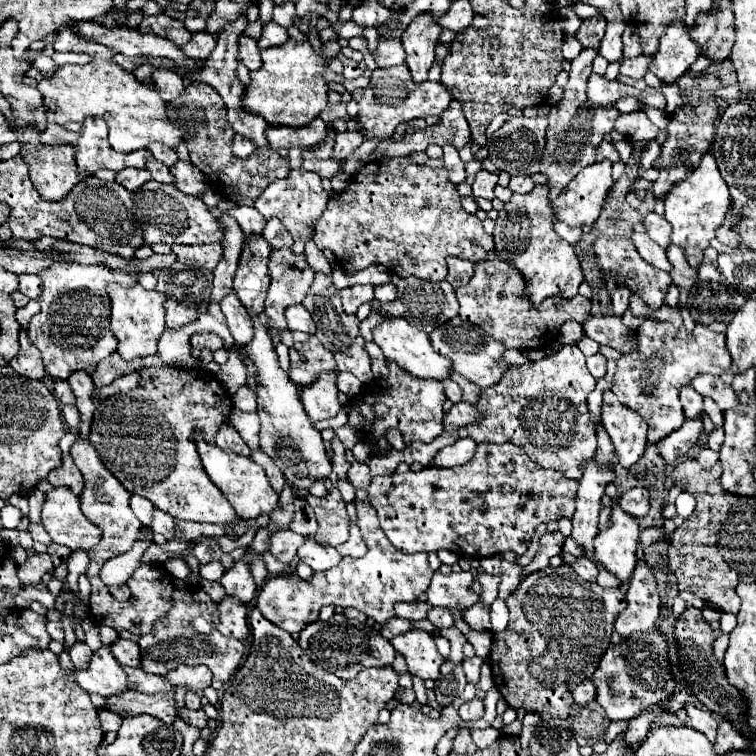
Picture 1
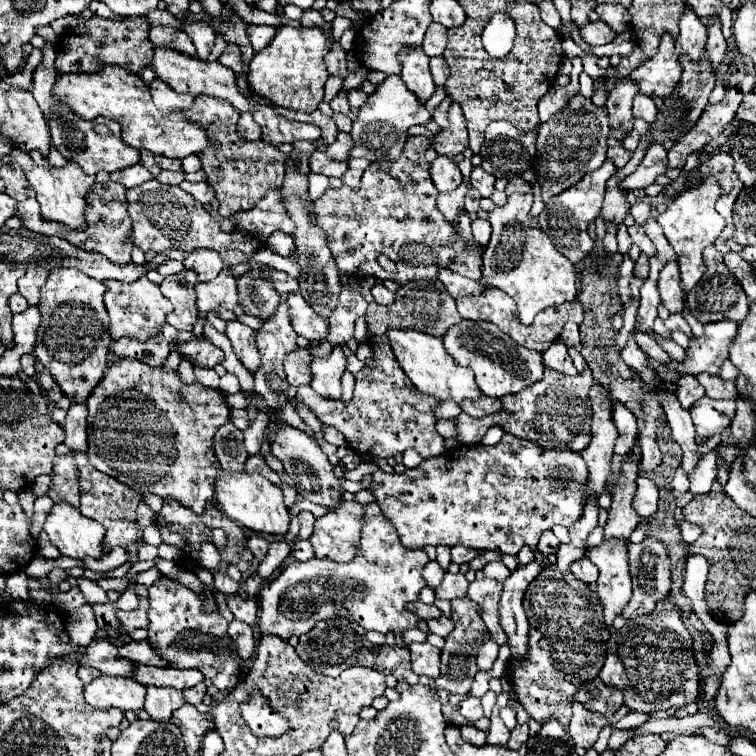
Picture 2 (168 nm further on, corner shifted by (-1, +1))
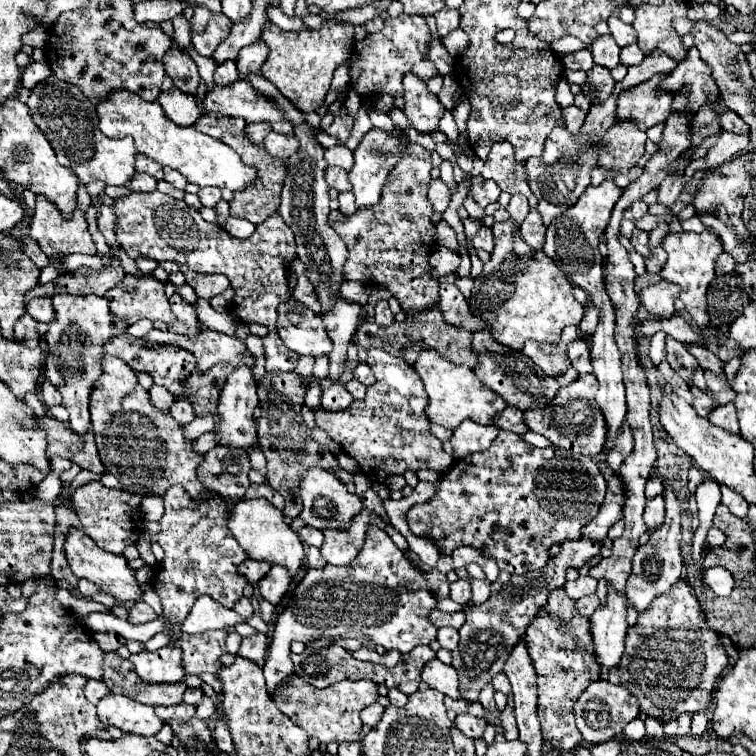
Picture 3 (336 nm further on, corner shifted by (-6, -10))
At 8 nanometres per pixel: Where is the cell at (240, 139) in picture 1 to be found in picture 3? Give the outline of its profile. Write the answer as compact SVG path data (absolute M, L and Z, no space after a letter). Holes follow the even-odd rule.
M256 123L256 125L246 125L246 135L252 143L262 143L264 137L272 131L272 127L268 127L268 123Z

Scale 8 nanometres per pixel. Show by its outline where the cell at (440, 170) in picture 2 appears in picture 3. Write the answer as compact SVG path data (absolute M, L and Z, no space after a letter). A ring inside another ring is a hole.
M434 179L430 183L430 189L428 189L428 201L432 203L432 209L436 213L442 213L448 209L448 203L450 203L450 191L448 187L440 181L440 179Z

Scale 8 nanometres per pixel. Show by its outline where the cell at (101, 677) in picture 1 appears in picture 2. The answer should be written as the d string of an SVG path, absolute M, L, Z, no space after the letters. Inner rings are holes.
M97 676L85 686L85 700L95 708L141 710L145 702L145 686L131 678Z

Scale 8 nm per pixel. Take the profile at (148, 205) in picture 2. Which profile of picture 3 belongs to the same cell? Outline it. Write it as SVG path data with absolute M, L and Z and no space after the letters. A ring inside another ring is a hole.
M152 191L152 193L128 193L114 203L116 213L116 239L124 251L136 259L138 255L156 259L156 261L174 261L178 265L188 265L196 273L224 273L230 281L230 287L234 289L234 303L230 305L230 311L242 321L242 323L260 323L266 325L270 331L276 329L276 307L290 297L290 287L286 281L286 275L290 273L290 263L296 259L296 241L290 227L282 221L282 217L270 215L264 223L256 225L256 231L248 239L236 239L228 231L224 231L216 223L208 223L202 219L198 209L188 207L182 199L172 199L164 193Z

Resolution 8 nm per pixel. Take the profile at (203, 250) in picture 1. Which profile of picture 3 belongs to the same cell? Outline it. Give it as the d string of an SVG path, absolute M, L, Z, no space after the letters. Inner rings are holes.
M194 275L188 283L194 287L196 295L204 299L212 299L230 287L226 275Z

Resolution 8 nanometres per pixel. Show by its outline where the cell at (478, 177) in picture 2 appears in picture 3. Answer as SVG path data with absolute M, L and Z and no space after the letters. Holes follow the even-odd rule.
M472 177L472 181L470 181L470 193L472 193L474 201L476 201L480 207L486 207L486 205L498 201L500 189L498 189L498 185L496 185L492 179Z

